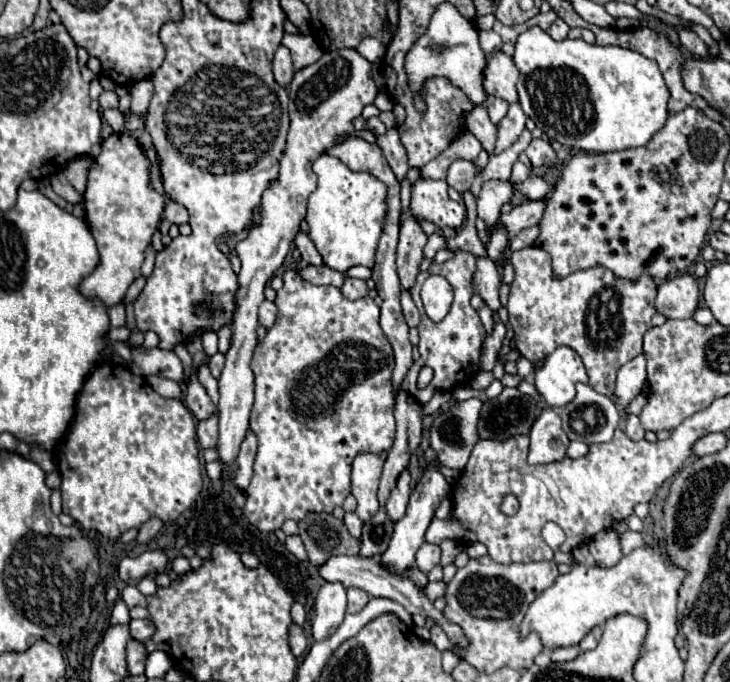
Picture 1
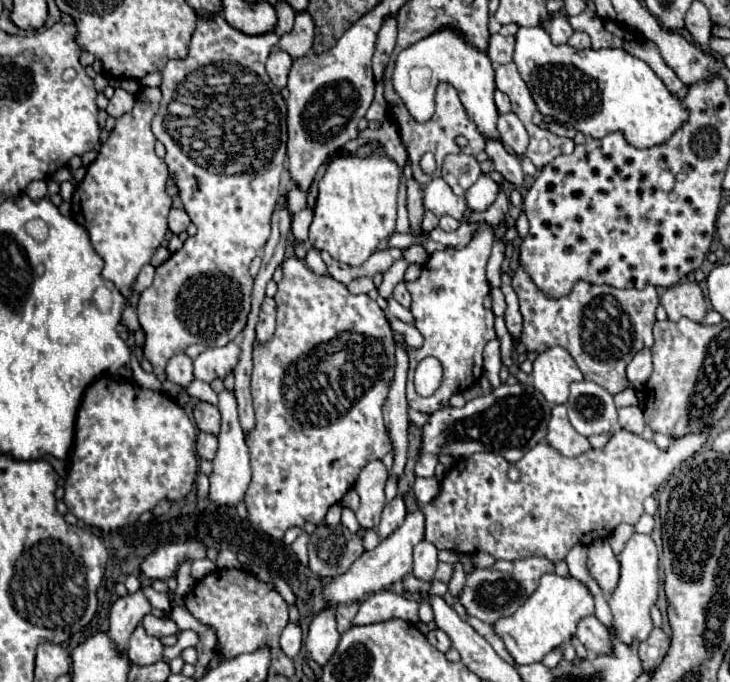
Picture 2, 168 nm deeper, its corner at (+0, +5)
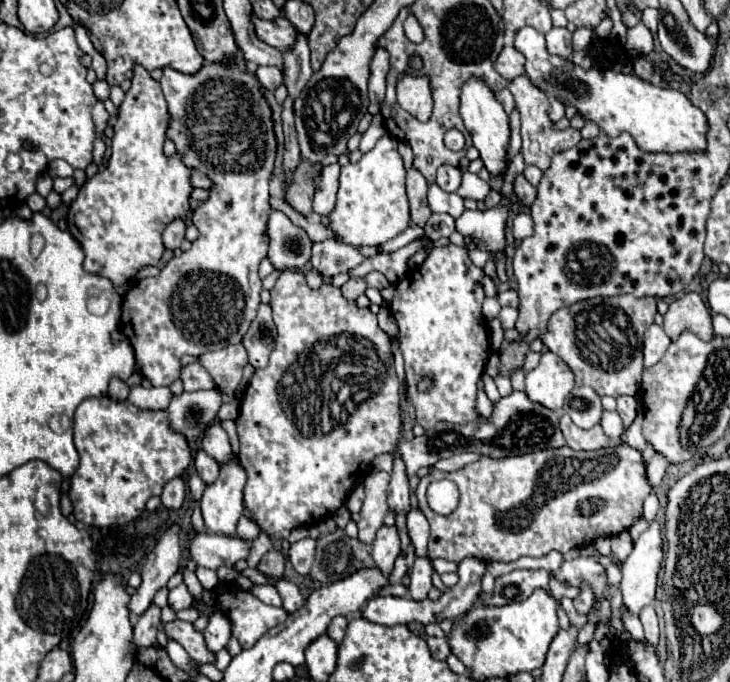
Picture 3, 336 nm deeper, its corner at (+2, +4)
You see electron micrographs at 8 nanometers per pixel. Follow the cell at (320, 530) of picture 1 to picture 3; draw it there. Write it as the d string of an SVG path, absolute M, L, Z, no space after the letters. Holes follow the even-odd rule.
M336 528L316 540L316 558L310 574L322 584L330 584L354 574L354 570L360 570L362 566L372 564L374 560L368 546L346 536L342 528Z

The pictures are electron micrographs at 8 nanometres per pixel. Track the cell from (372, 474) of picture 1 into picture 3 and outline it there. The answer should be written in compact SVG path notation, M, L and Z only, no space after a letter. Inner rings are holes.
M372 472L364 478L364 504L360 510L358 522L358 538L364 544L372 544L376 530L384 524L384 516L388 512L386 504L386 488L390 482L388 472Z

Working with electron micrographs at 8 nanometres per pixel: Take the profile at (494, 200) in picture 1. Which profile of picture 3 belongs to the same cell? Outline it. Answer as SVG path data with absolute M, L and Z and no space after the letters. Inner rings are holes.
M464 172L462 184L460 184L460 188L456 192L462 198L470 198L470 200L480 202L480 200L484 200L490 194L490 186L488 186L488 182L484 182L482 178L478 178L478 174Z

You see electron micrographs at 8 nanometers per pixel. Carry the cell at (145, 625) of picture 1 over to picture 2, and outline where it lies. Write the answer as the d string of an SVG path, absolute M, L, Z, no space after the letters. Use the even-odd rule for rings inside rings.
M146 615L142 621L144 629L152 637L166 637L166 635L180 635L178 625L172 619L158 619L154 615Z

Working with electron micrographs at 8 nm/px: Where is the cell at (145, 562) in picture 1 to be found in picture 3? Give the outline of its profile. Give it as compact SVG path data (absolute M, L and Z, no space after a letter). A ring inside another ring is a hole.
M196 534L188 546L190 558L204 568L216 570L220 564L236 564L240 558L248 558L250 544L238 536L220 534Z

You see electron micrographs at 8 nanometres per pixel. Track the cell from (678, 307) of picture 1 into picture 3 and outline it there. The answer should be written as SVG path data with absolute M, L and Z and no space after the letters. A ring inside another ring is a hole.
M696 292L680 294L670 302L668 312L664 314L664 332L674 340L682 332L692 332L702 340L714 338L712 322L710 322L710 310L702 302L702 298Z

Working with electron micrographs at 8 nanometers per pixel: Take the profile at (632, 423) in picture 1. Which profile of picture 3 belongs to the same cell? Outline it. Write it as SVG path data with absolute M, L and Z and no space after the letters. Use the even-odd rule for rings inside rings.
M618 396L618 398L616 398L616 402L618 402L616 412L620 414L620 418L622 418L624 426L628 428L628 426L632 424L634 416L636 416L636 400L634 400L632 396Z

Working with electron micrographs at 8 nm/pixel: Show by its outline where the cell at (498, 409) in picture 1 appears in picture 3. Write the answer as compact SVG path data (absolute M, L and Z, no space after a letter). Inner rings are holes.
M514 390L512 394L492 404L490 418L476 418L466 424L438 422L434 428L426 430L422 436L416 436L412 442L400 442L396 454L406 462L408 476L414 476L420 468L434 466L438 460L450 458L454 454L476 452L480 456L502 460L508 456L522 456L528 452L538 452L544 448L558 448L564 444L566 442L558 428L558 412L548 410L546 406L538 402L532 402L526 396L526 392Z

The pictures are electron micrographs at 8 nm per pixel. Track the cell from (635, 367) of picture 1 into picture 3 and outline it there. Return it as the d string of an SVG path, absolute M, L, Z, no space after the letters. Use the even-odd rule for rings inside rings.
M652 324L644 340L644 368L654 366L668 350L668 346L670 346L670 338L666 336L666 332L658 324Z

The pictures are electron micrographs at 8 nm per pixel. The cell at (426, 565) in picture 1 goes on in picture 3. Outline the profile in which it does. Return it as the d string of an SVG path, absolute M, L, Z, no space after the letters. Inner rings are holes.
M416 556L414 566L410 570L410 598L424 600L428 590L432 588L432 564L428 556Z

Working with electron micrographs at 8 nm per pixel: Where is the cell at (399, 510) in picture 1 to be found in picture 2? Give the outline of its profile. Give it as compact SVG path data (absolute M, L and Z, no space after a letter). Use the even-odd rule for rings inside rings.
M398 495L392 503L386 503L386 507L384 507L382 521L380 521L380 525L378 525L378 535L380 535L380 539L388 537L388 533L394 533L394 531L404 523L404 517L406 517L406 507L404 507L402 497Z

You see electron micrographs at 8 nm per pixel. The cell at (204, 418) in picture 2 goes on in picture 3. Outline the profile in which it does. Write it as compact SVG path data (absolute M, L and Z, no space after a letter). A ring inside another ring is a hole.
M214 422L206 428L206 432L202 436L202 448L210 456L214 456L218 464L222 464L222 462L226 462L226 458L230 458L232 448L230 448L230 442L228 442L228 434L220 426L220 422Z

